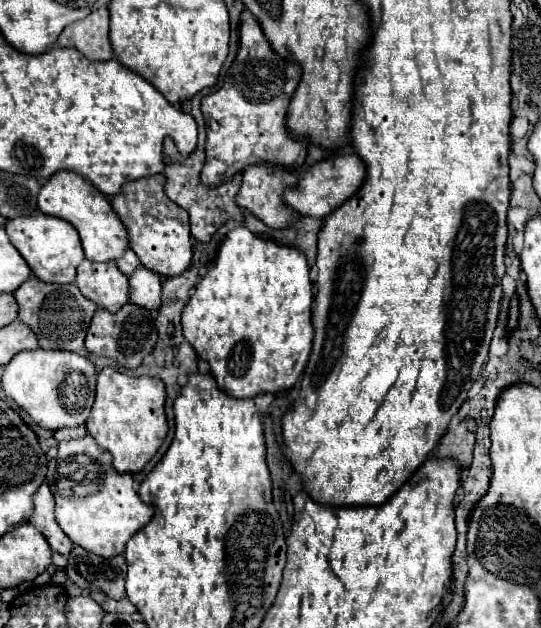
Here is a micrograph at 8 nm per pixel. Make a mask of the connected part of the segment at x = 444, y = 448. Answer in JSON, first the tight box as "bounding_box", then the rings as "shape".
{"bounding_box":[436,418,476,468],"shape":[[[472,418],[460,420],[458,426],[448,430],[448,434],[440,440],[436,456],[438,458],[454,456],[460,460],[464,468],[468,468],[472,460],[472,450],[474,450],[474,438],[476,438],[476,420]]]}

